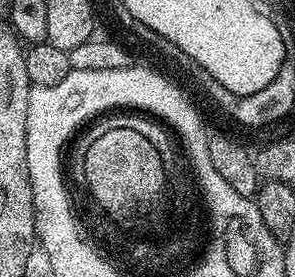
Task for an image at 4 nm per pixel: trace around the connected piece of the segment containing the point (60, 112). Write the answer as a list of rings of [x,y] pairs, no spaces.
[[[134,65],[120,71],[71,69],[67,77],[56,86],[31,88],[26,128],[28,175],[32,185],[42,185],[42,189],[46,189],[46,193],[37,193],[34,201],[46,201],[46,197],[54,201],[54,197],[62,197],[62,185],[58,185],[58,153],[67,148],[68,142],[78,133],[80,123],[84,123],[86,117],[96,115],[96,111],[104,111],[104,107],[110,105],[146,105],[146,109],[162,113],[166,121],[174,121],[174,125],[178,125],[178,133],[186,137],[186,149],[190,149],[190,157],[194,157],[194,165],[198,168],[198,177],[202,177],[202,189],[206,189],[206,197],[210,197],[210,209],[214,209],[214,225],[218,225],[218,233],[226,229],[226,221],[231,221],[240,226],[243,234],[254,233],[252,237],[255,242],[268,239],[271,236],[264,227],[264,219],[260,219],[260,211],[256,211],[242,197],[233,195],[217,178],[208,151],[211,134],[206,133],[208,125],[206,121],[202,122],[202,117],[198,114],[199,106],[193,101],[194,106],[182,94],[184,89],[181,84],[173,85],[169,80],[171,78],[157,68]]]

